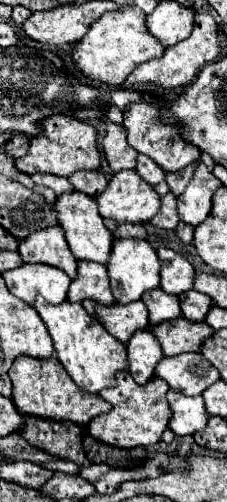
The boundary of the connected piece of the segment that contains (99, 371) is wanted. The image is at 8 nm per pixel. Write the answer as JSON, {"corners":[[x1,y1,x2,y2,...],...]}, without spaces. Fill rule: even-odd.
{"corners":[[37,296,33,306,43,318,53,338,55,354,59,362,65,366,67,374,73,378,73,382,81,390,93,392,93,394,101,392,103,388,109,388,109,384,113,386,115,374,127,368,125,344,121,344,119,340,113,340,113,336,109,336,109,332,105,332,105,328,101,328,101,324,97,324,97,320,93,320,93,316,85,312,83,304,73,304,65,300,57,306,51,306,47,300,43,300,43,296]]}

